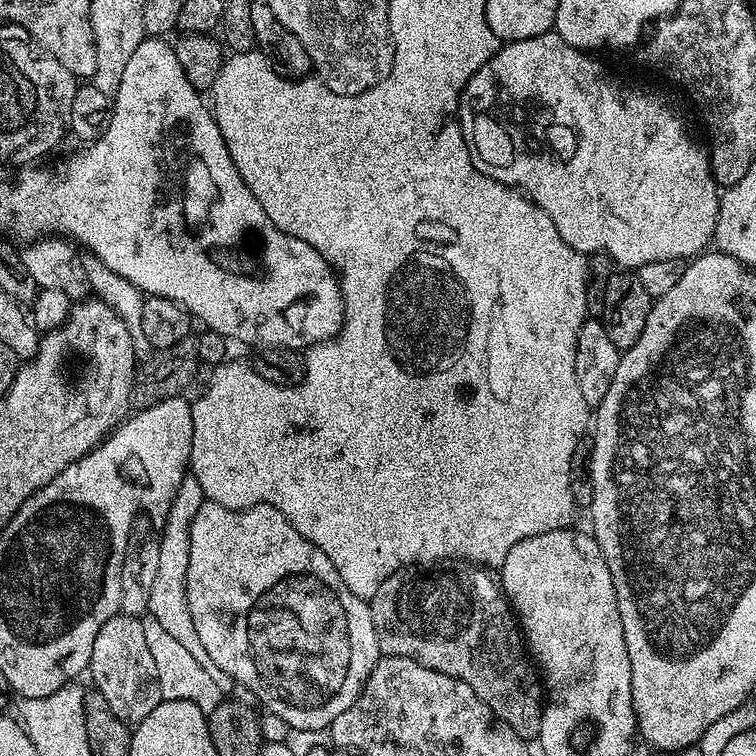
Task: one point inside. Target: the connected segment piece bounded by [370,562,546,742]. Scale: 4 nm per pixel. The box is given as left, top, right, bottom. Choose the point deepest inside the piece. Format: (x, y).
(477, 640)

